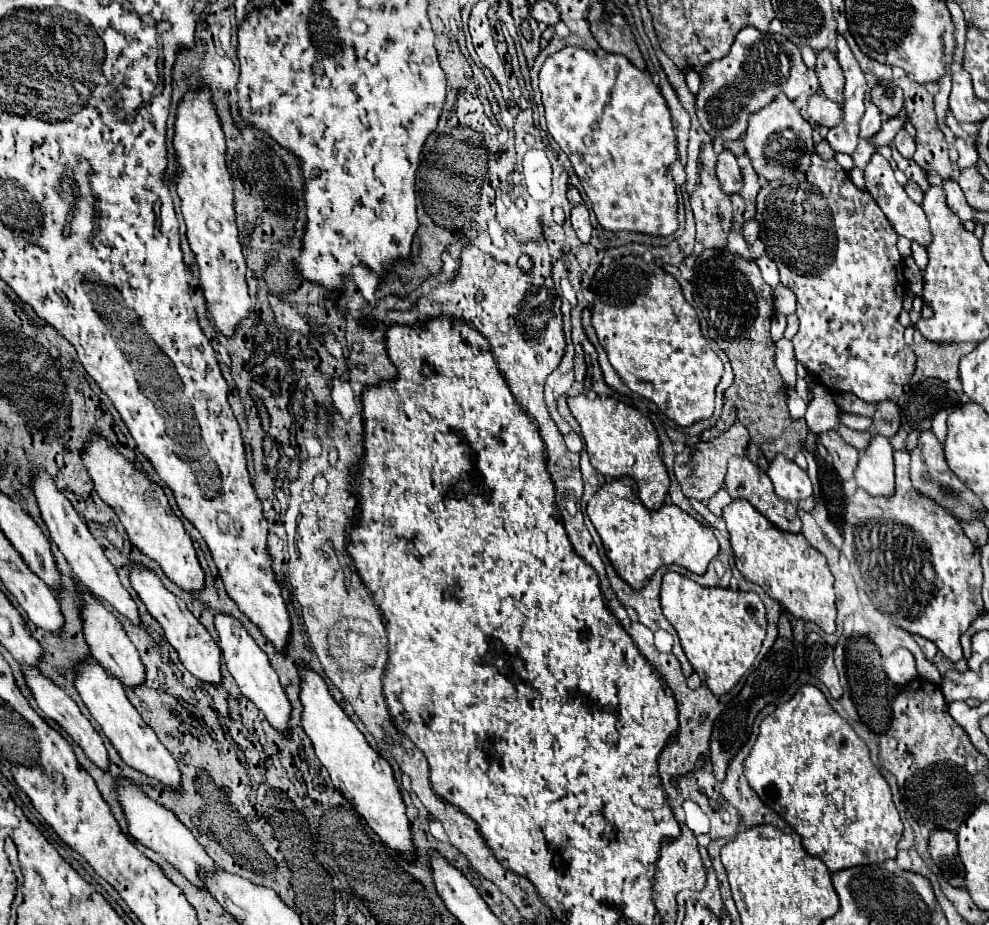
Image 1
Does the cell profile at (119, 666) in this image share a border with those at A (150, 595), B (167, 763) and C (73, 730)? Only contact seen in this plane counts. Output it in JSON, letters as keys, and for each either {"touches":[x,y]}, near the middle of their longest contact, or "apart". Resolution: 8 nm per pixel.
{"A":"apart","B":{"touches":[106,671]},"C":"apart"}

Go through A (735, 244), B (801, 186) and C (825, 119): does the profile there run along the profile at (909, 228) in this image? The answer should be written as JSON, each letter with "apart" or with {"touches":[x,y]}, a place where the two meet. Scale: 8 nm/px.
{"A":"apart","B":{"touches":[881,211]},"C":"apart"}

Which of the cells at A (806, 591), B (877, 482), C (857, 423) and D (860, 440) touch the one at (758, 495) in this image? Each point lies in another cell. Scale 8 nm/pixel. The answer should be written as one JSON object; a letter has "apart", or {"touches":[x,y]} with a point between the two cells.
{"A":{"touches":[765,516]},"B":"apart","C":"apart","D":"apart"}

